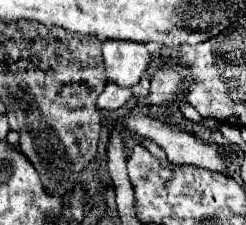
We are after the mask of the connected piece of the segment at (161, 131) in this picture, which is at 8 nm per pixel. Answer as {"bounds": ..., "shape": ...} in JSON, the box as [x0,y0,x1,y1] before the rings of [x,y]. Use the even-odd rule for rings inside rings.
{"bounds":[124,112,230,174],"shape":[[[142,112],[126,116],[124,122],[126,122],[126,128],[128,128],[130,132],[134,132],[134,134],[138,134],[138,136],[142,136],[142,138],[146,138],[146,140],[152,140],[152,142],[156,142],[158,146],[162,146],[164,152],[166,152],[166,156],[168,156],[168,160],[174,162],[174,164],[192,164],[192,166],[208,168],[208,170],[212,170],[212,172],[222,172],[222,174],[226,174],[226,170],[230,168],[228,162],[224,160],[224,154],[222,154],[220,146],[216,146],[216,142],[212,142],[212,140],[200,140],[200,138],[196,138],[194,134],[182,132],[182,130],[178,130],[176,126],[164,124],[164,122],[156,120],[156,118],[150,118],[150,116],[142,114]]]}

